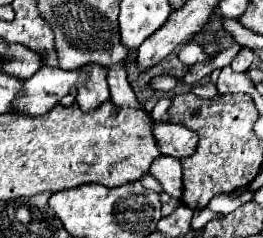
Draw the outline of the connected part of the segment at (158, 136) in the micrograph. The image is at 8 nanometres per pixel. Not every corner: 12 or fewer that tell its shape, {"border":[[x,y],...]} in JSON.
{"border":[[151,122],[163,154],[195,152],[197,134],[171,122]]}

